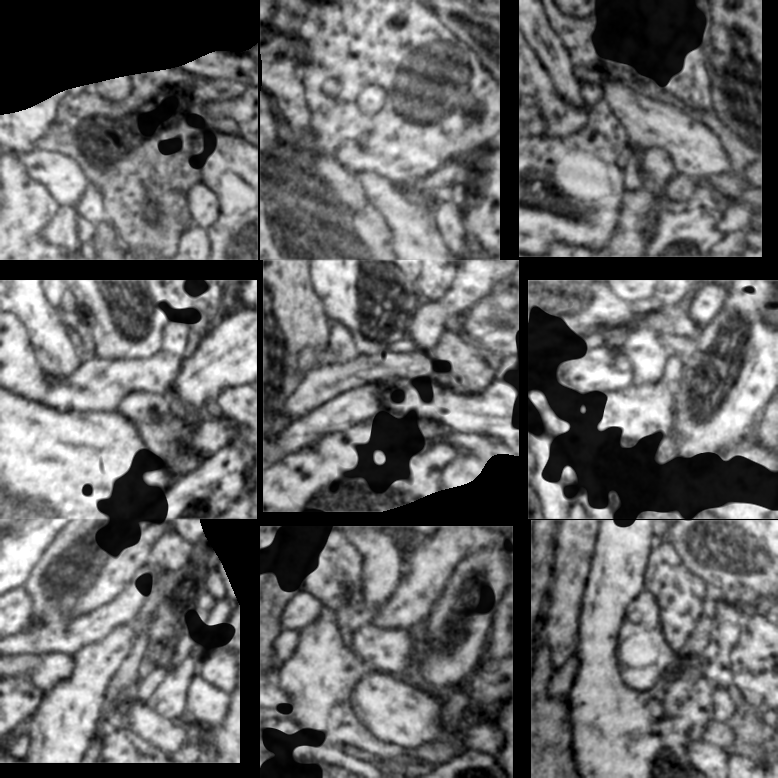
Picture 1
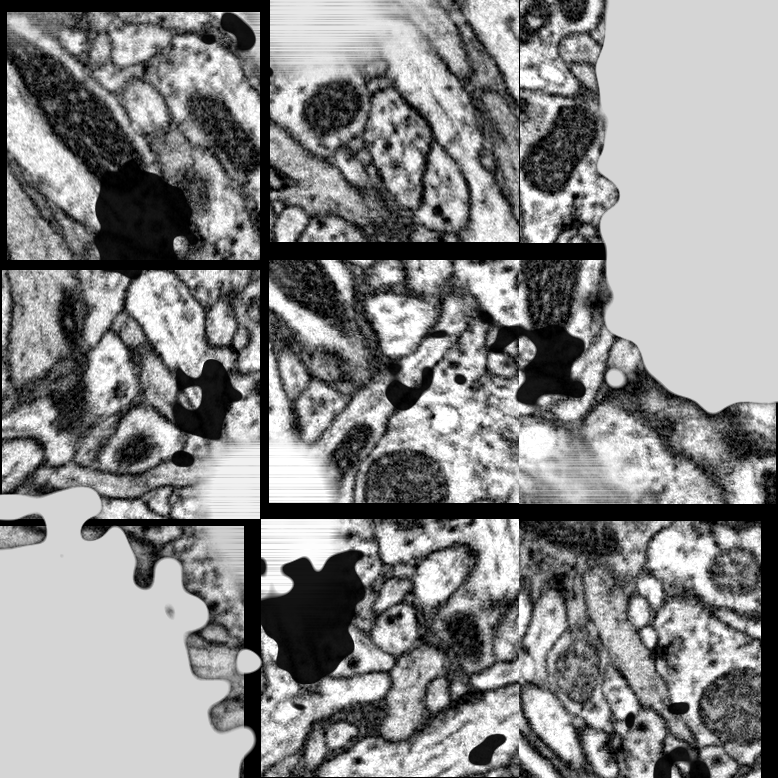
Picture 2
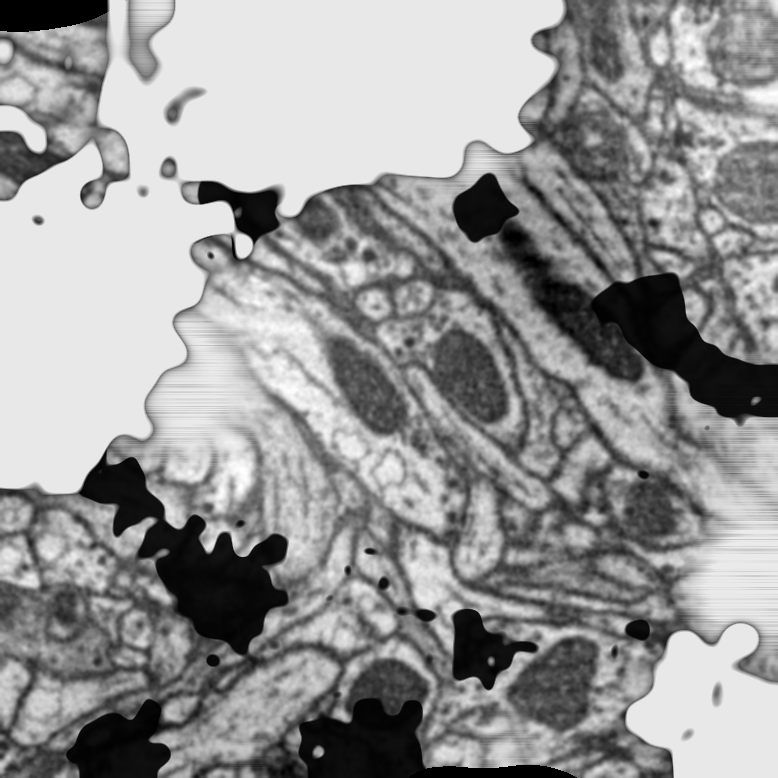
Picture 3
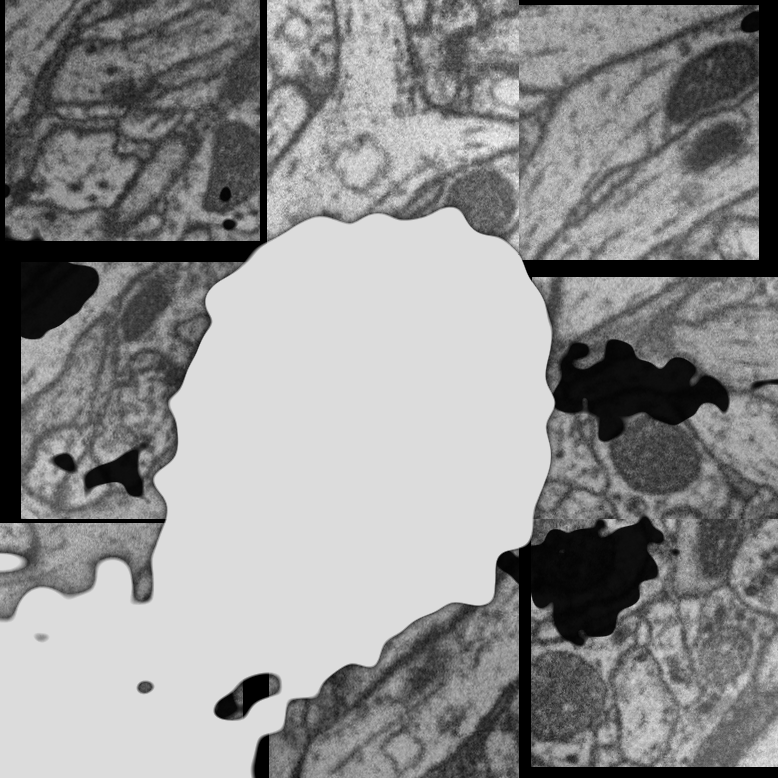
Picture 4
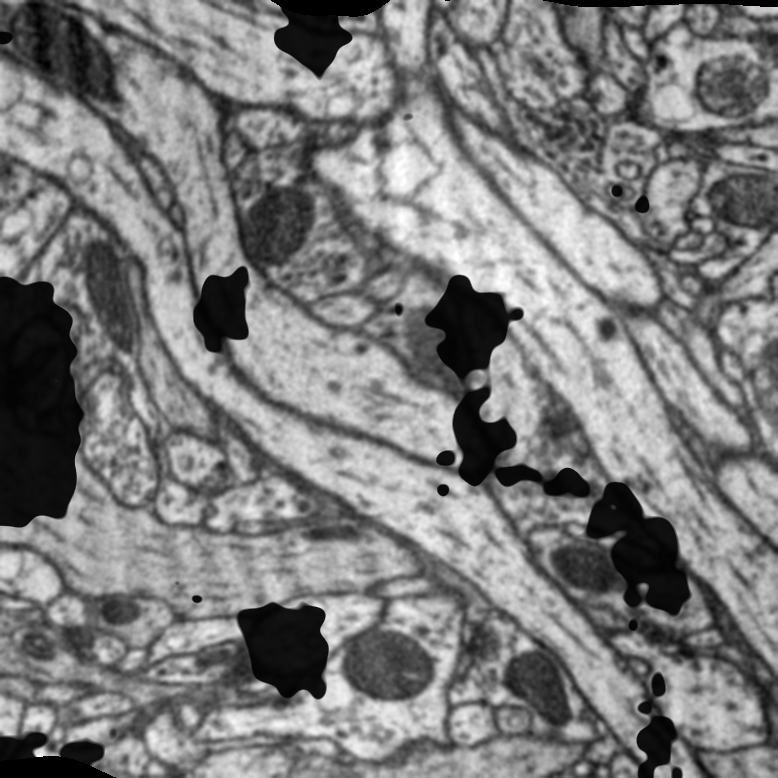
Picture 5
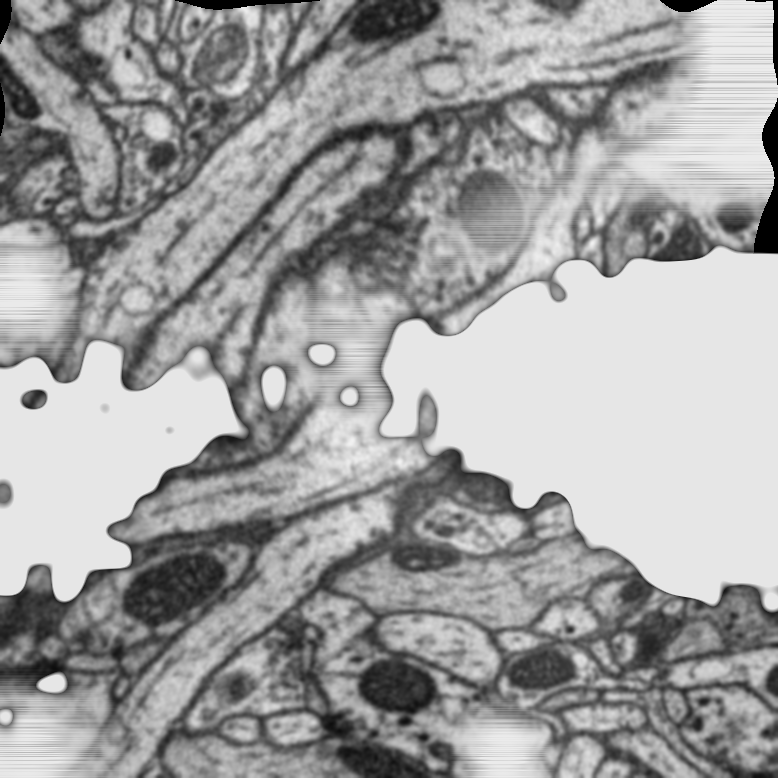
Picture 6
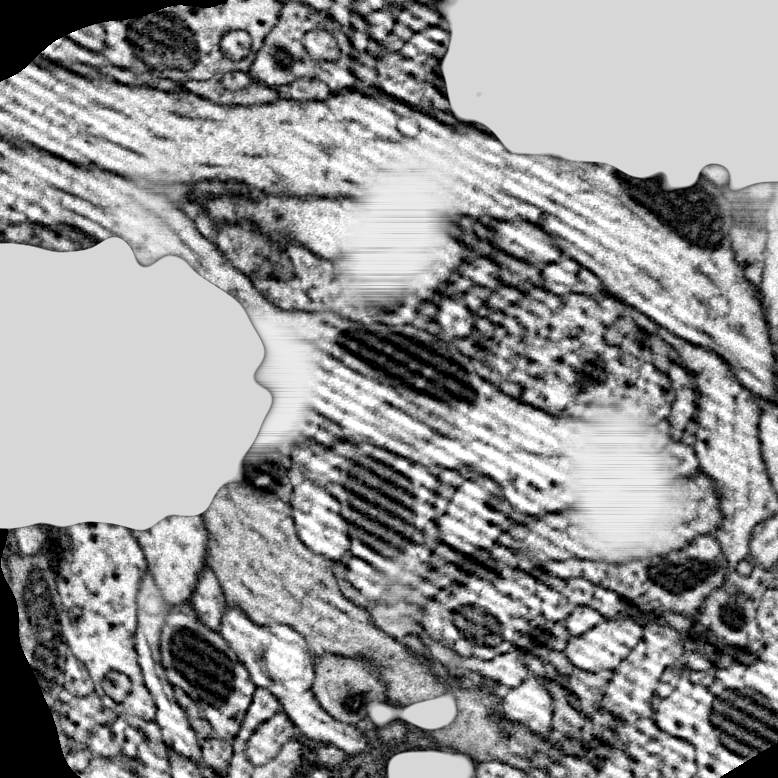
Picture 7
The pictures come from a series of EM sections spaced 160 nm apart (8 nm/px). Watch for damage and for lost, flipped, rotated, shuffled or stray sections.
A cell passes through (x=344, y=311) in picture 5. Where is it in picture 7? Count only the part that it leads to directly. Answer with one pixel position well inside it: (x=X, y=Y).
(x=455, y=321)

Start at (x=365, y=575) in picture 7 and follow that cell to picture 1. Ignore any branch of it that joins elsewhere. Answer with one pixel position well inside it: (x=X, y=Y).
(x=644, y=655)

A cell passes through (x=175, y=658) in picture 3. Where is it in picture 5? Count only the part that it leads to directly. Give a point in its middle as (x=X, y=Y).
(x=141, y=620)

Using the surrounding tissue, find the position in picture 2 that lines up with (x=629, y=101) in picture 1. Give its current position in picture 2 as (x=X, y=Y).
(x=201, y=356)

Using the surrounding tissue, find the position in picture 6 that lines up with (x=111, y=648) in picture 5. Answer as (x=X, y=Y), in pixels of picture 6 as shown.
(x=629, y=637)

